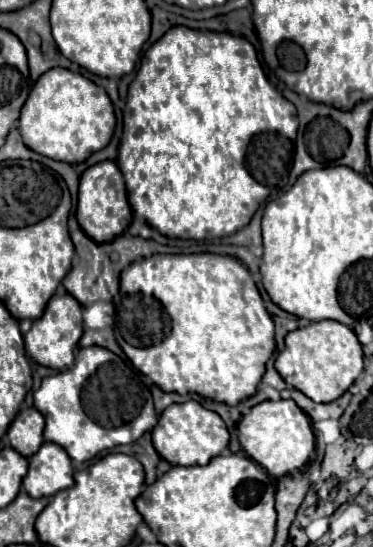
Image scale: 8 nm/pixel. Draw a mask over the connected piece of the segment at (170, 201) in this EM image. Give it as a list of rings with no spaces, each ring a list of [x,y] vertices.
[[[176,26],[176,28],[168,30],[156,44],[152,44],[146,50],[140,70],[128,88],[128,100],[126,100],[126,108],[124,108],[124,132],[122,132],[122,140],[120,140],[120,148],[118,148],[118,166],[120,166],[124,180],[126,180],[128,202],[138,216],[146,218],[148,224],[152,222],[152,226],[168,238],[204,240],[204,238],[222,238],[222,236],[236,234],[238,230],[248,226],[248,222],[252,220],[260,202],[264,202],[268,198],[270,190],[274,188],[274,184],[278,184],[282,174],[290,172],[292,158],[294,158],[296,132],[298,132],[296,106],[292,102],[288,102],[268,82],[268,78],[264,76],[262,66],[258,62],[256,50],[248,40],[244,40],[240,36],[226,34],[226,32],[208,32],[208,30],[202,32],[202,30],[190,30],[186,26]]]

